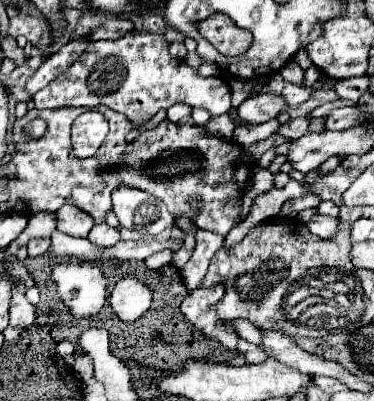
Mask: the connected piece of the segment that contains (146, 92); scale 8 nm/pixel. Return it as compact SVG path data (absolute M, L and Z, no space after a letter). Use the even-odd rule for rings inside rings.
M135 29L117 41L91 41L89 49L65 73L33 97L33 103L37 109L105 105L123 113L133 125L143 125L157 111L169 109L175 103L203 107L211 115L223 115L231 107L231 91L221 77L201 77L183 59L171 57L169 41L163 35Z

